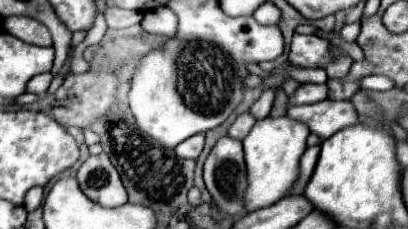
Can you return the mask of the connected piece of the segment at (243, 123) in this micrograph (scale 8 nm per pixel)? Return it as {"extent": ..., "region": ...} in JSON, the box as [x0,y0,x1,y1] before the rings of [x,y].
{"extent":[228,112,256,140],"region":[[[250,112],[240,114],[240,116],[232,122],[232,126],[230,126],[230,130],[228,130],[228,136],[236,138],[236,140],[242,140],[242,138],[252,130],[254,122],[256,122],[256,118],[254,118]]]}

